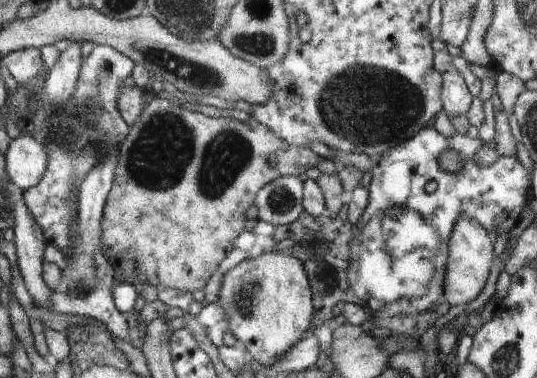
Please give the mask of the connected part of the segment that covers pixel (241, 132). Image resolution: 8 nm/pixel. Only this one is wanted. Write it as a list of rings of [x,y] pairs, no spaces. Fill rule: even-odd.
[[[154,99],[147,104],[147,111],[143,110],[142,117],[135,124],[130,124],[130,133],[127,138],[118,146],[117,164],[115,164],[115,178],[113,178],[113,186],[107,196],[104,212],[101,220],[101,252],[105,259],[113,268],[116,283],[133,284],[139,292],[145,284],[147,286],[155,286],[159,291],[161,289],[172,288],[173,290],[189,291],[194,293],[202,290],[209,278],[213,276],[213,272],[219,268],[219,264],[229,256],[233,250],[233,240],[239,236],[239,232],[245,228],[245,220],[247,218],[247,210],[251,208],[255,196],[262,191],[263,186],[270,185],[271,181],[276,181],[286,175],[299,177],[305,174],[310,168],[317,167],[323,159],[331,160],[333,164],[340,163],[349,168],[357,168],[363,174],[372,171],[375,164],[369,159],[369,155],[357,152],[350,154],[347,151],[338,151],[337,148],[331,150],[328,156],[321,157],[307,146],[291,146],[285,139],[279,138],[270,127],[257,122],[250,115],[249,120],[241,121],[235,118],[221,116],[221,118],[209,118],[200,112],[191,112],[186,108],[182,108],[175,99]]]

